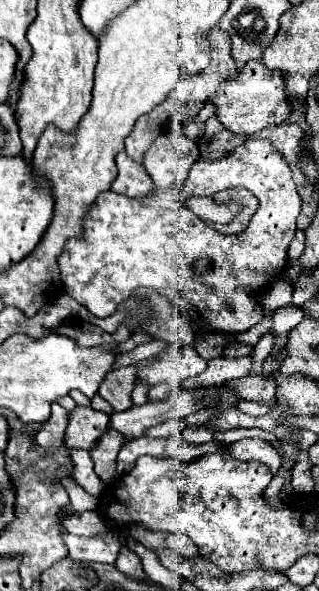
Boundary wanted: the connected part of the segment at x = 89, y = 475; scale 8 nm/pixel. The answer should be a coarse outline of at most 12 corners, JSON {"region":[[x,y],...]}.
{"region":[[83,449],[71,451],[71,477],[99,497],[105,489]]}

